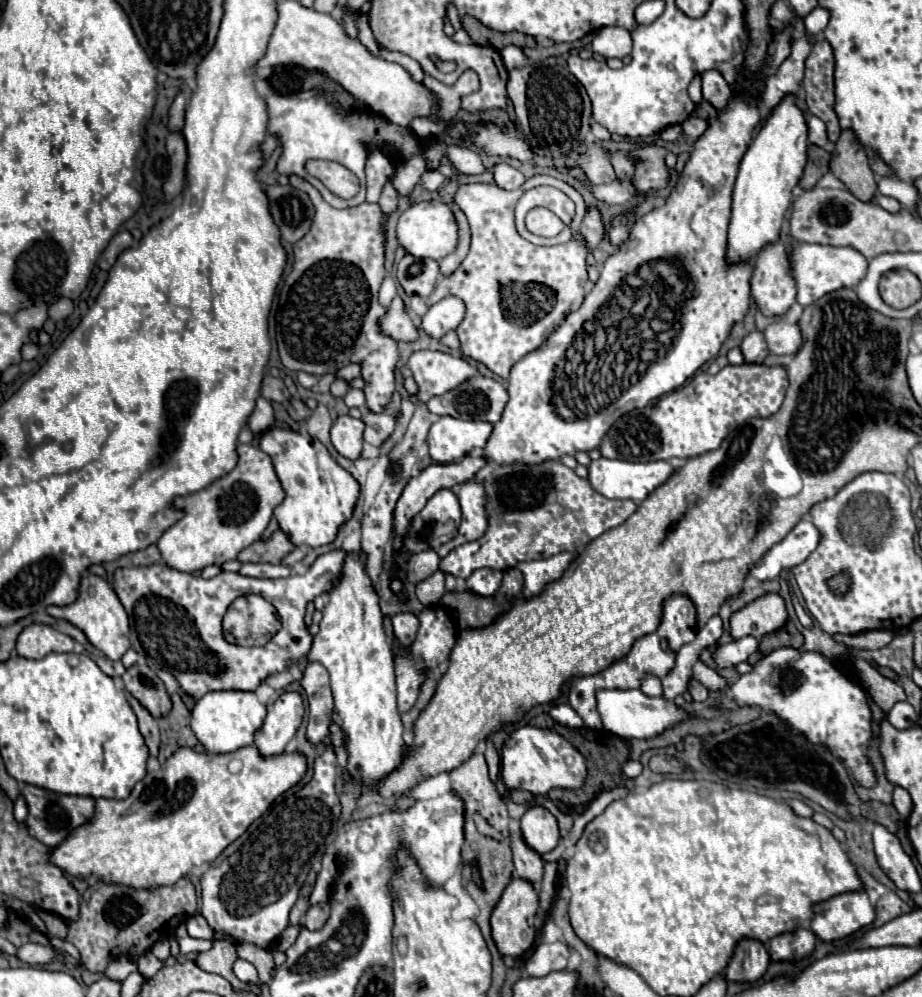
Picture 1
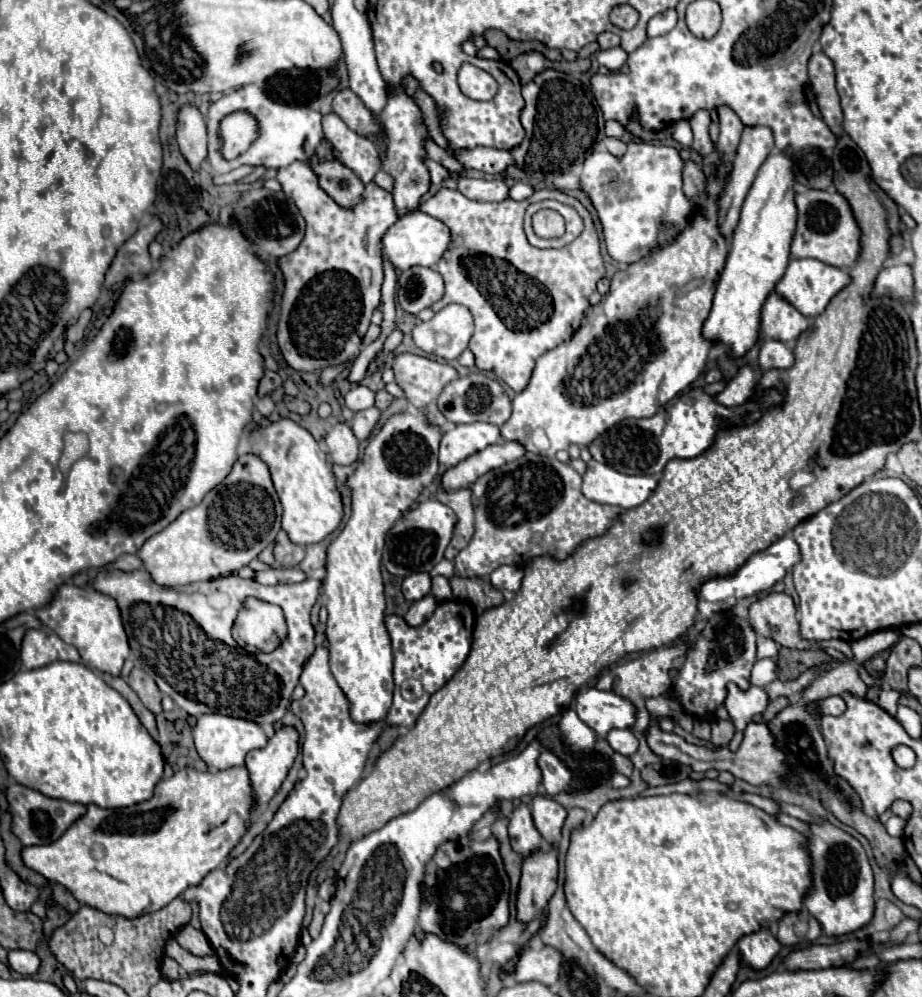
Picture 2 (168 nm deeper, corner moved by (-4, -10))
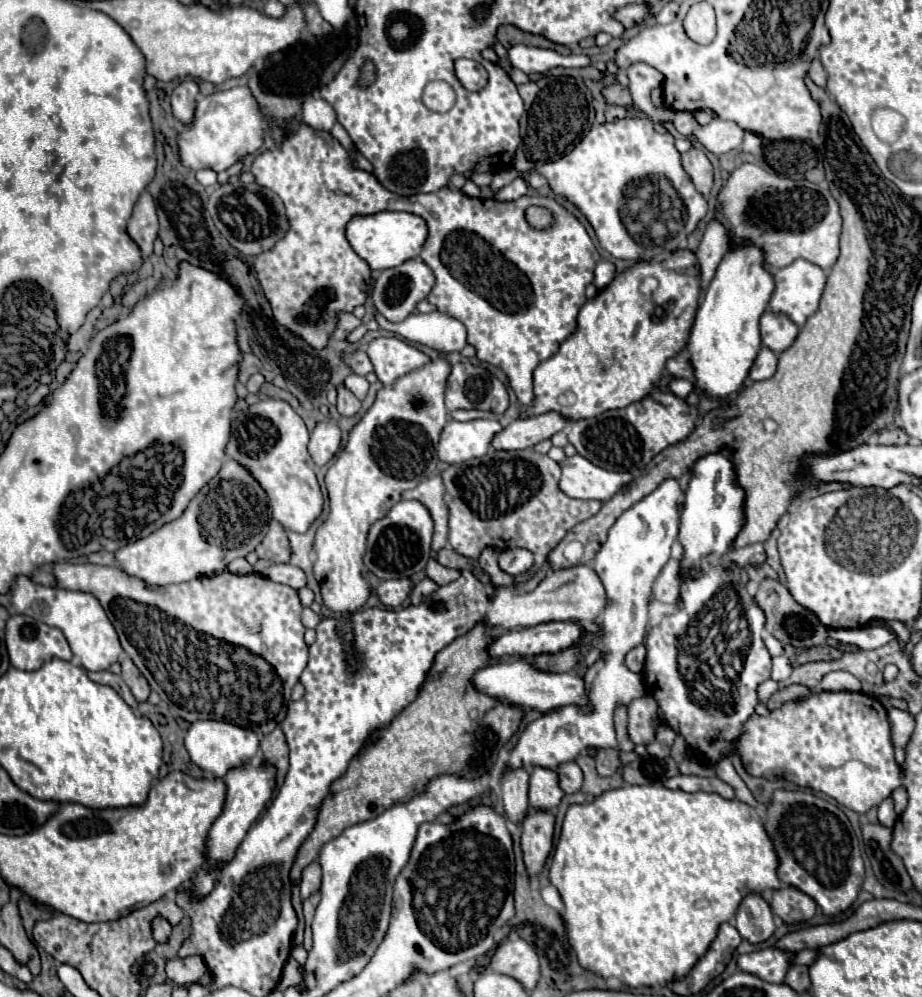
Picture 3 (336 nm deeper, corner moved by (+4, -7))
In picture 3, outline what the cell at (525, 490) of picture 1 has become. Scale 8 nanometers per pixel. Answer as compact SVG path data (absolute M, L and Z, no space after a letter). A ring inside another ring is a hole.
M534 449L524 451L494 451L490 455L476 457L472 461L464 461L460 465L450 465L442 471L442 479L446 485L446 501L450 509L450 547L468 559L478 559L486 547L494 549L528 549L536 553L536 559L546 559L548 551L558 545L558 541L572 529L596 515L602 507L600 501L580 501L572 499L560 491L560 465L552 461L548 455L532 453Z

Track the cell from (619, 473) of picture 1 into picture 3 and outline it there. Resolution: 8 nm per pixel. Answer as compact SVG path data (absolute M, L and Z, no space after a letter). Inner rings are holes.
M582 455L568 457L562 463L560 489L574 499L596 499L608 501L622 487L626 487L634 477L630 473L614 473L596 467Z

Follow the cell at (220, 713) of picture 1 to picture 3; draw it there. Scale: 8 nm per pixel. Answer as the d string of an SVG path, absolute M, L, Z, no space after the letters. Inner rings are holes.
M194 721L186 731L186 749L190 753L190 759L202 771L212 773L214 777L224 777L230 767L240 767L256 755L258 737L250 729L242 729L224 721Z

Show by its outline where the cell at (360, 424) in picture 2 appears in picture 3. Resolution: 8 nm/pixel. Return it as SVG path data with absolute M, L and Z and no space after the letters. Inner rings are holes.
M342 385L338 387L338 413L342 415L342 417L354 417L358 411L360 411L360 407L362 407L362 403L356 399L356 397L352 397L352 393L348 393Z

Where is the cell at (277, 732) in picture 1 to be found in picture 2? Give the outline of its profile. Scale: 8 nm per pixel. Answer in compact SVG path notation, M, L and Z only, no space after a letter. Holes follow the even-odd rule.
M292 726L280 728L262 750L252 750L246 756L246 770L254 792L254 810L270 802L288 776L288 770L298 754L298 732Z

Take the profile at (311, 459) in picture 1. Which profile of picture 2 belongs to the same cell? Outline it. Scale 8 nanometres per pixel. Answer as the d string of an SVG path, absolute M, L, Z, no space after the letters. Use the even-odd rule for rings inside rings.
M280 418L268 426L258 426L248 432L250 452L266 462L278 498L282 502L282 528L290 540L306 546L324 540L342 522L342 498L336 490L326 452L314 440L314 436L290 418Z

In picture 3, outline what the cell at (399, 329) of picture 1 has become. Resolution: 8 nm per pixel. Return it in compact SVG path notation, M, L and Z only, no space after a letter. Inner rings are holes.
M344 313L344 317L340 317L340 321L338 321L338 327L336 327L334 337L336 337L336 339L346 339L348 333L354 331L356 327L360 327L360 319L356 319L356 317L350 315L350 313Z

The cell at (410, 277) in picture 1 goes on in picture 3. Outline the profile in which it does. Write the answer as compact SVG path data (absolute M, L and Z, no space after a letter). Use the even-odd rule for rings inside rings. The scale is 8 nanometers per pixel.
M412 259L412 261L406 261L404 265L398 265L398 267L392 267L392 269L384 269L372 283L372 301L376 305L376 309L392 323L400 323L404 321L408 315L414 313L418 301L426 299L428 293L432 291L434 287L434 273L428 265L424 265L422 259Z

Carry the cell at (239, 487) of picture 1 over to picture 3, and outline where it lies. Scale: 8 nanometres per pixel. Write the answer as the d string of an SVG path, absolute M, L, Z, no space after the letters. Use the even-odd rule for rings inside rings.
M228 459L228 461L224 461L220 473L200 489L200 493L188 503L188 507L184 509L184 513L178 519L162 525L152 535L118 549L114 553L116 563L128 575L140 577L148 585L170 585L170 583L190 581L200 575L222 573L230 561L234 561L238 557L246 557L250 551L254 551L258 547L258 543L264 539L264 535L268 531L270 517L272 515L270 515L268 495L262 489L262 485L252 477L252 473L244 465L240 465L234 459Z

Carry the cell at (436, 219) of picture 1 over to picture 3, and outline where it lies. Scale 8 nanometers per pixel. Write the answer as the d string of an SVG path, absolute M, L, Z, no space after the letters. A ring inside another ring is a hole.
M384 211L368 217L354 217L346 227L352 249L370 265L372 271L398 267L408 259L416 259L428 239L428 225L422 217L402 211Z

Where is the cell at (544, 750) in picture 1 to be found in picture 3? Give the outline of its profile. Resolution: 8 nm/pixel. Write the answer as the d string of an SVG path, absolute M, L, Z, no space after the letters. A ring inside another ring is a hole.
M564 763L554 769L558 773L558 783L564 793L576 793L582 787L582 771L576 763Z

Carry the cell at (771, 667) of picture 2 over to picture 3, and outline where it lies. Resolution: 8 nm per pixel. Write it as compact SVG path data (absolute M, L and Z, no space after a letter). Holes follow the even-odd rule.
M778 655L778 657L772 657L772 673L770 677L774 681L782 681L782 679L788 679L792 673L792 667L790 667L790 661L786 655Z

